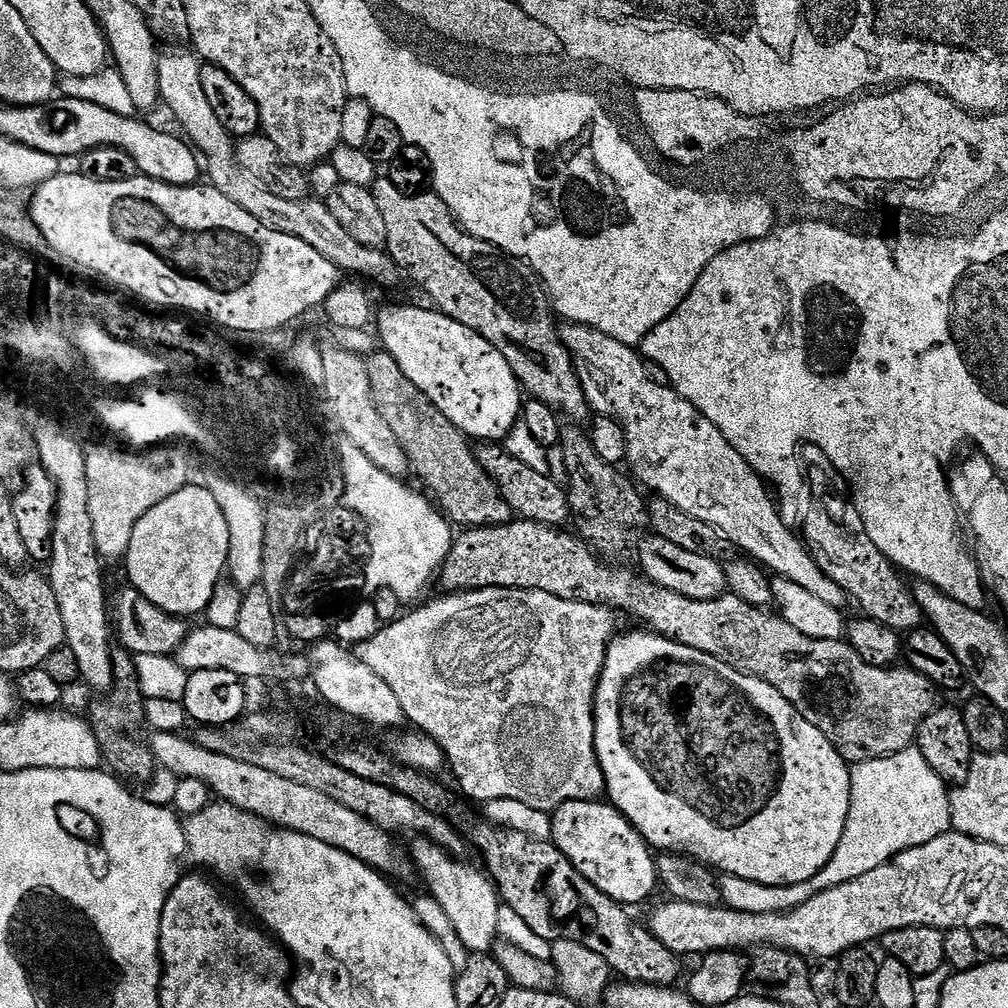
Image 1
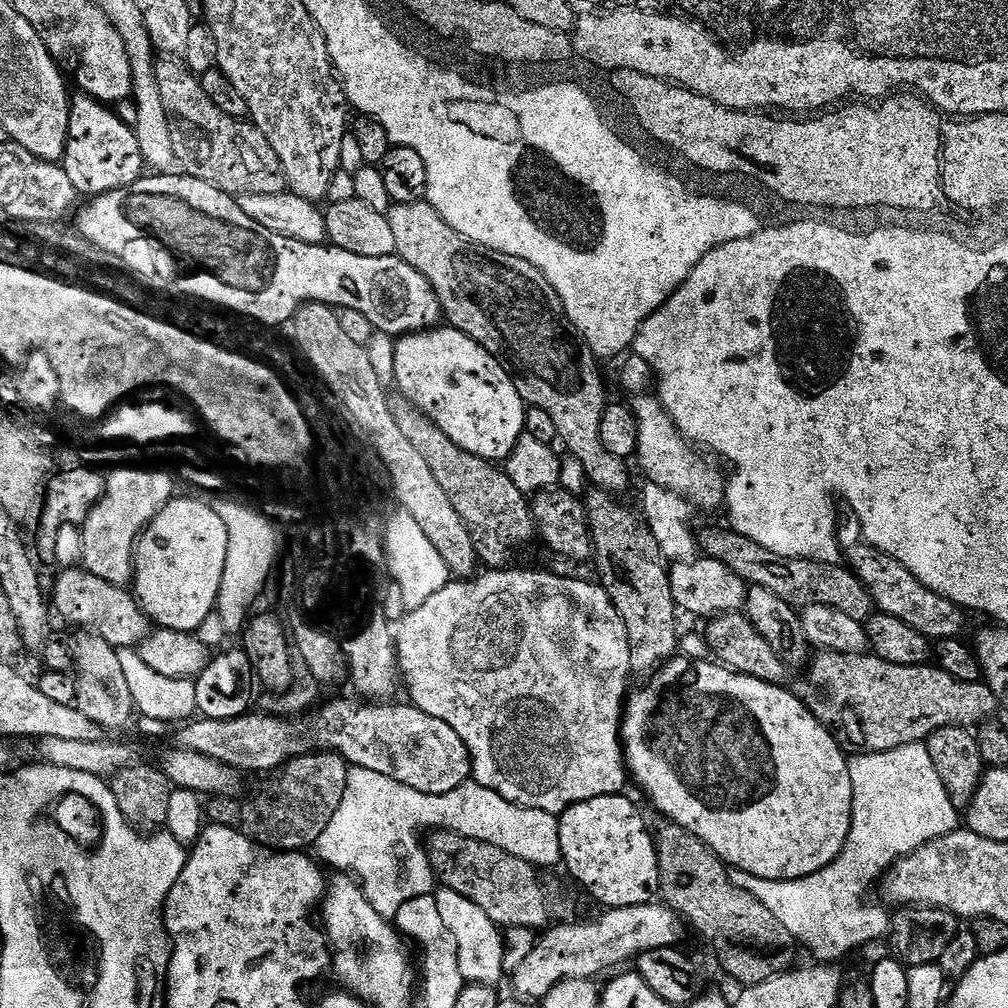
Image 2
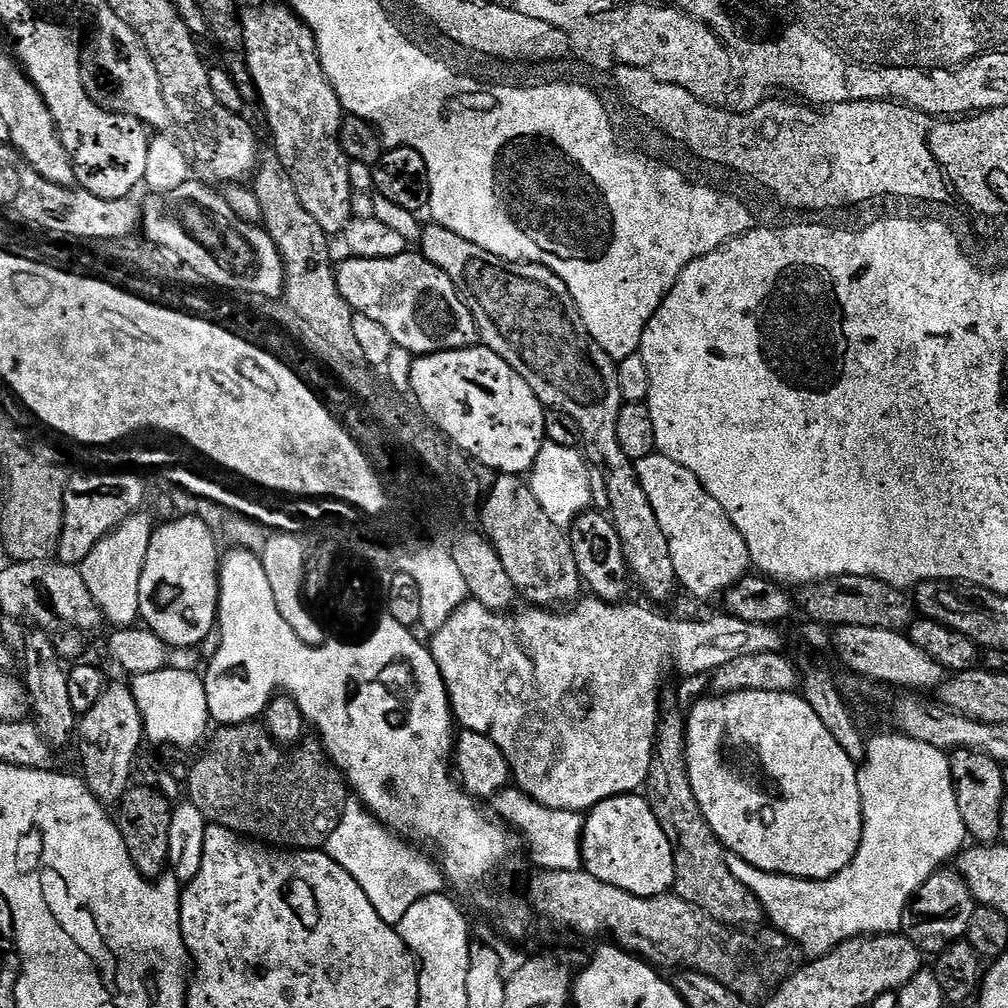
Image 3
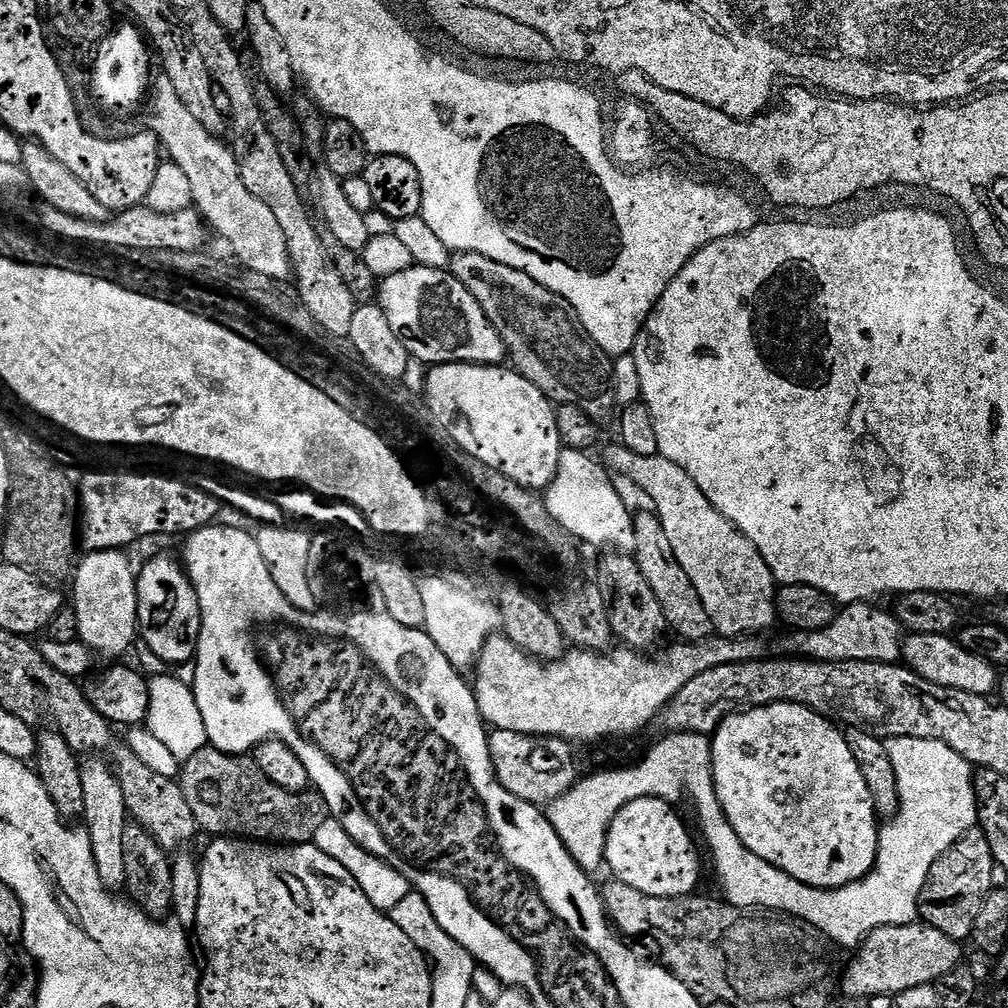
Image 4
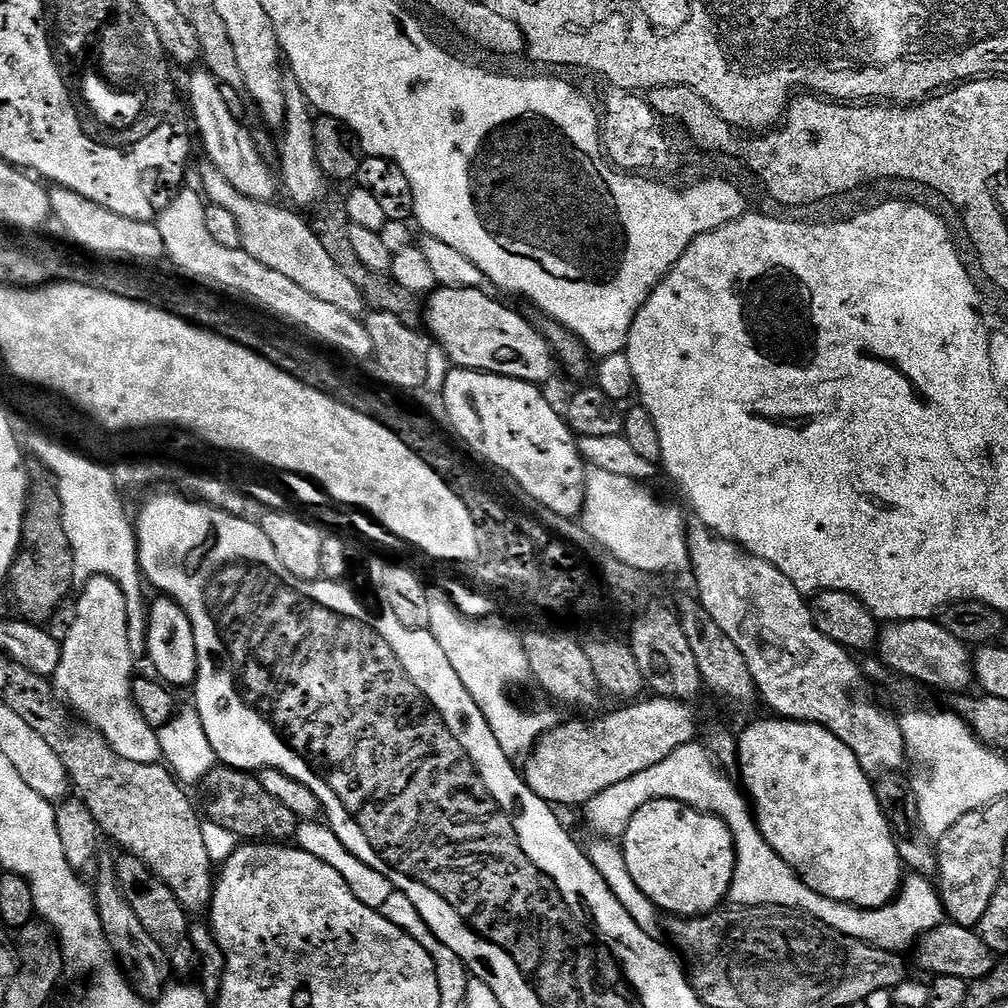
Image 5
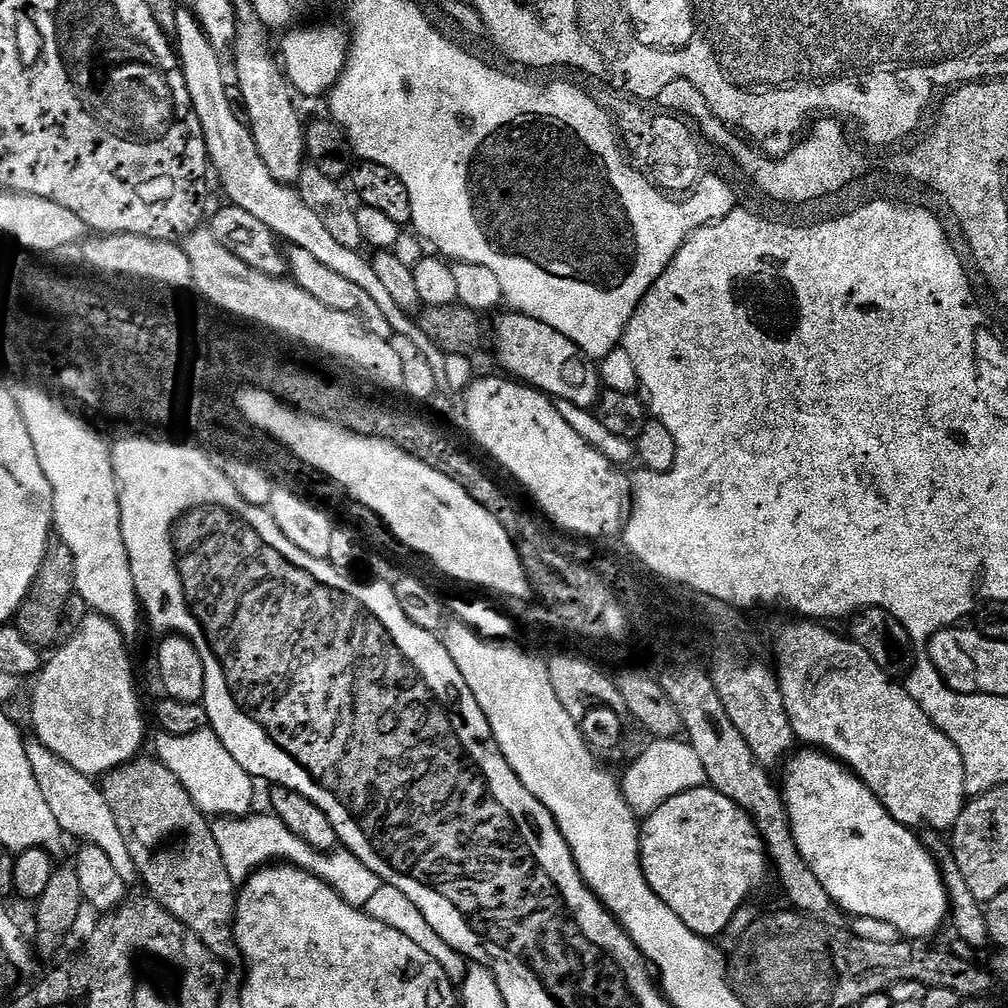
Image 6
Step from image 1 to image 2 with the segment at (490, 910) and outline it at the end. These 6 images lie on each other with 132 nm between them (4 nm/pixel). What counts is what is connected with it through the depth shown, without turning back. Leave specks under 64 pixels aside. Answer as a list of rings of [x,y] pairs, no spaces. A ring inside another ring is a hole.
[[[445,887],[439,891],[435,893],[438,910],[446,930],[450,930],[458,946],[458,967],[462,969],[462,978],[468,984],[499,985],[499,980],[506,976],[503,968],[505,933],[481,908],[474,906],[470,898],[462,898],[462,894]]]

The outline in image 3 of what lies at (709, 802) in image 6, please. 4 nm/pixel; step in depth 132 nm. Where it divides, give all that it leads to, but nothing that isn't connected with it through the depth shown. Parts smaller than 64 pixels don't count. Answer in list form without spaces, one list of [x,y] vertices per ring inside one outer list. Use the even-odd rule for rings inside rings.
[[[640,794],[615,796],[595,804],[584,816],[584,833],[580,839],[580,858],[583,871],[594,874],[602,882],[610,882],[610,886],[618,886],[618,890],[626,890],[626,894],[635,896],[663,896],[676,882],[676,853],[674,840],[669,832],[662,830],[658,818],[654,818],[654,810],[647,799]]]

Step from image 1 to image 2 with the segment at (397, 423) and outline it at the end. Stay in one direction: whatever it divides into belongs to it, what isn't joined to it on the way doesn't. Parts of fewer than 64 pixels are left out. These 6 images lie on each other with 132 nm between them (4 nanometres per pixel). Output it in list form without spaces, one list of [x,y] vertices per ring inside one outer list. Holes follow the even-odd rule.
[[[396,394],[396,397],[391,397],[390,403],[394,422],[402,426],[406,438],[410,438],[410,442],[414,442],[414,446],[430,462],[430,470],[434,470],[434,478],[438,478],[446,494],[450,494],[450,502],[454,502],[458,514],[462,514],[479,547],[483,551],[484,548],[488,551],[485,556],[483,553],[483,563],[485,560],[493,569],[503,569],[504,556],[518,551],[523,544],[530,543],[532,539],[537,539],[537,523],[529,497],[511,481],[503,467],[459,448],[407,396]]]

